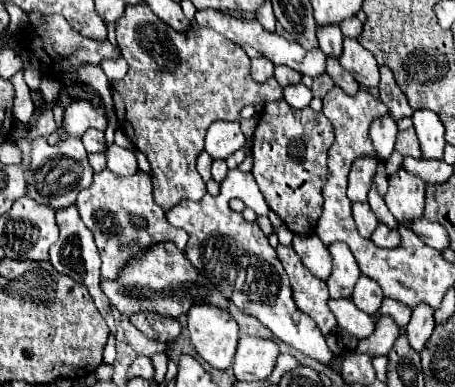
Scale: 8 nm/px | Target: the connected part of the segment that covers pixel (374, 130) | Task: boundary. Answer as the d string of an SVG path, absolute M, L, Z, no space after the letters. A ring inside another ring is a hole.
M379 117L371 123L369 129L369 137L373 141L373 147L377 151L377 157L381 161L387 161L389 155L393 153L393 145L395 145L395 135L397 135L397 123L393 117Z

